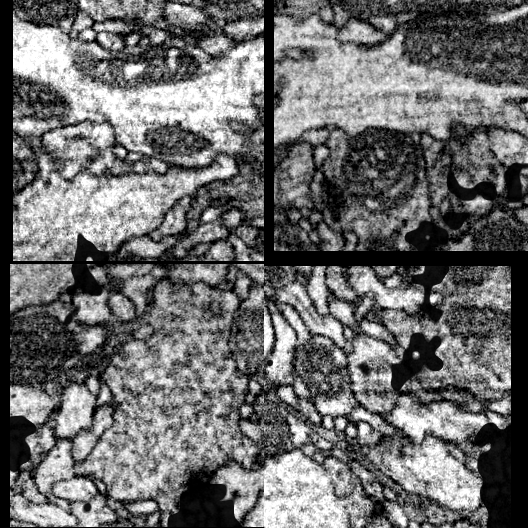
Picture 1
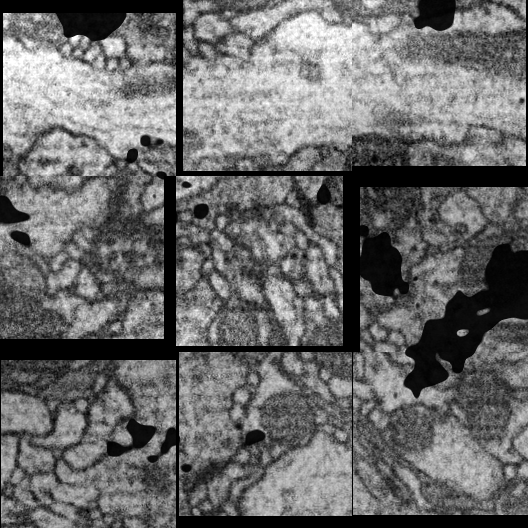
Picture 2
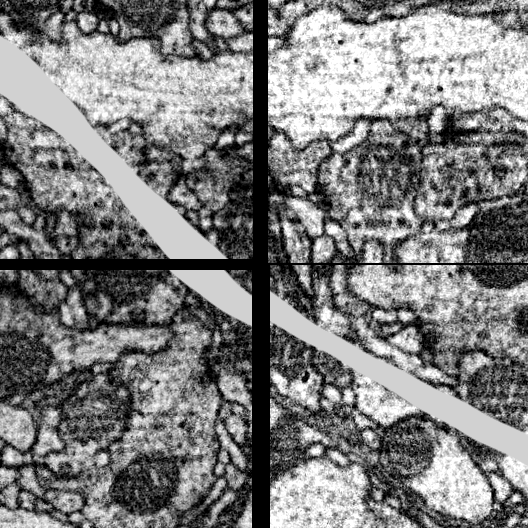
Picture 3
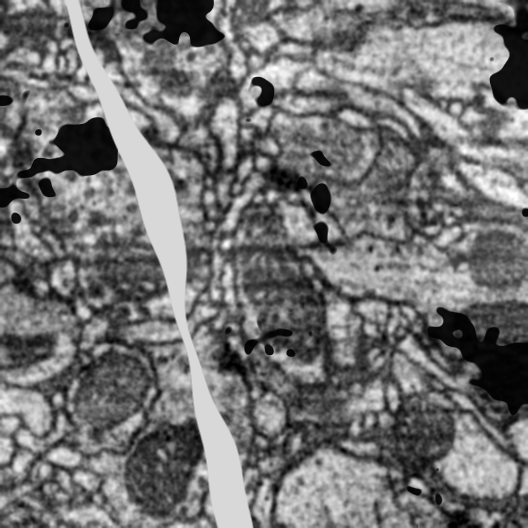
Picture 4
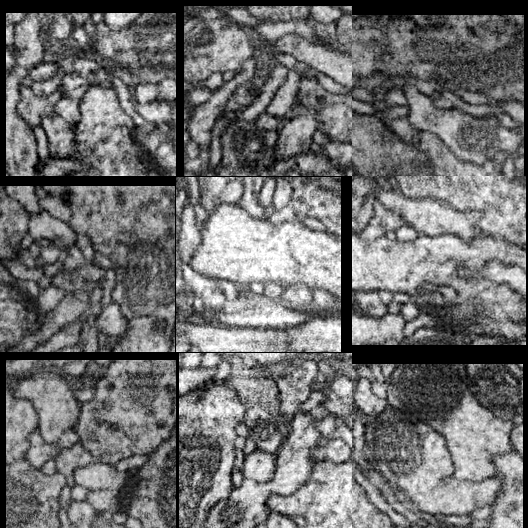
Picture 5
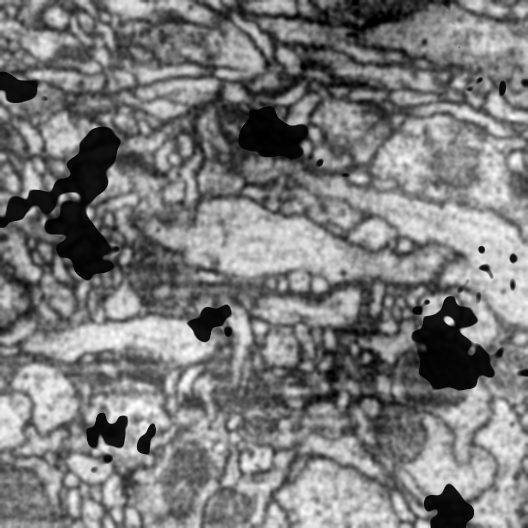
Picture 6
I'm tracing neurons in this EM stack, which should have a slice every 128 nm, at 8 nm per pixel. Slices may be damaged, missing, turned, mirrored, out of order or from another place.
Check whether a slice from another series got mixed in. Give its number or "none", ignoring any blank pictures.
none

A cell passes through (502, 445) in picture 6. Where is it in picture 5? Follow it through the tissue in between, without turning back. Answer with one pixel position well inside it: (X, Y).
(516, 519)

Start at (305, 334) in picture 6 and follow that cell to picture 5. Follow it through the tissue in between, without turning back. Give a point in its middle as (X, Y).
(294, 389)

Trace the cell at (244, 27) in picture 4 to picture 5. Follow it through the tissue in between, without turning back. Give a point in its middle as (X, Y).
(339, 67)

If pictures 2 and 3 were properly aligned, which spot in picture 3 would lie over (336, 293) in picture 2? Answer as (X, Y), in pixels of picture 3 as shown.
(359, 291)

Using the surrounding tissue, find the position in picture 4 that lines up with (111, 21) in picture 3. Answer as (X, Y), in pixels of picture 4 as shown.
(118, 41)

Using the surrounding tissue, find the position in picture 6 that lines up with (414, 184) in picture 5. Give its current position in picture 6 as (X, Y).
(416, 191)

